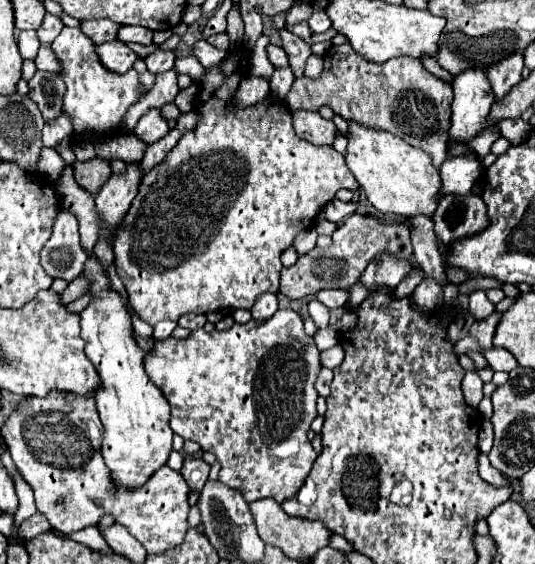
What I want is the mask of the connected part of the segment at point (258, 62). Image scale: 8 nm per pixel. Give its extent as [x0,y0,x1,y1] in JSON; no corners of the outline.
[251,39,275,79]

